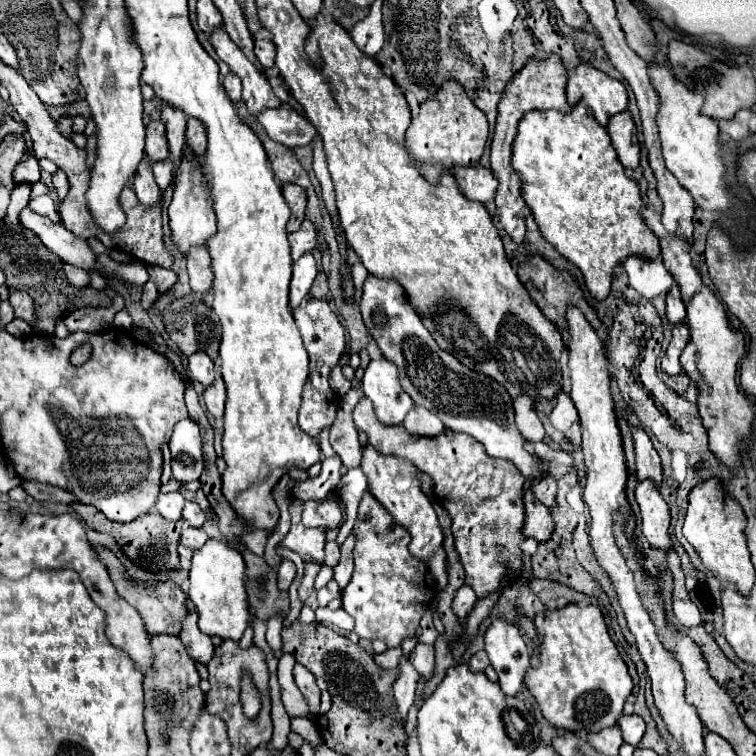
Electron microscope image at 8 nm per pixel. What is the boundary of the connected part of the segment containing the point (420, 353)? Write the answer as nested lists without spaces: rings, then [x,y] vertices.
[[[369,275],[363,285],[359,307],[371,337],[377,341],[383,357],[397,365],[399,383],[415,405],[435,413],[447,429],[477,439],[489,457],[511,459],[523,477],[537,477],[541,473],[537,457],[523,449],[523,435],[513,421],[513,403],[505,387],[485,373],[471,371],[451,353],[441,351],[431,333],[423,327],[415,309],[409,305],[399,283]]]

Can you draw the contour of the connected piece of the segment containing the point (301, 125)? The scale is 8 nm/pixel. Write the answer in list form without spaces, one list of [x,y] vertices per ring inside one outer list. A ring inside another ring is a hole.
[[[283,103],[277,109],[263,109],[257,115],[257,119],[273,141],[277,141],[289,149],[307,145],[315,137],[313,125],[287,103]]]

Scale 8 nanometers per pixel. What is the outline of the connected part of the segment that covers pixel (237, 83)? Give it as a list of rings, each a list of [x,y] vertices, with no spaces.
[[[229,73],[225,79],[223,79],[223,87],[229,95],[231,101],[241,101],[241,79],[233,73]]]

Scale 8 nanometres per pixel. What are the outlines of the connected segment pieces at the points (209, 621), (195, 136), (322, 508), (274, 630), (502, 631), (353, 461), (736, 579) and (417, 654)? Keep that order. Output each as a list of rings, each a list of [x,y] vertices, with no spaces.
[[[209,539],[201,549],[193,551],[191,569],[189,569],[189,593],[191,603],[199,613],[199,629],[207,635],[219,635],[223,639],[239,641],[245,627],[249,625],[249,597],[247,597],[247,577],[245,577],[245,561],[241,553],[229,547],[225,541]]]
[[[189,119],[187,121],[187,131],[185,131],[185,143],[187,149],[195,155],[203,155],[207,149],[207,135],[205,135],[205,127],[201,125],[201,121],[197,119]]]
[[[325,499],[325,501],[317,501],[311,505],[311,501],[305,503],[303,509],[303,521],[309,527],[327,527],[327,529],[335,529],[337,525],[341,525],[343,521],[343,509],[335,499]]]
[[[275,617],[275,619],[269,619],[267,621],[267,643],[271,647],[271,651],[281,651],[281,645],[283,645],[283,639],[281,639],[281,619]]]
[[[495,619],[485,631],[485,651],[497,671],[501,691],[517,695],[523,687],[525,671],[529,669],[529,649],[515,625]]]
[[[357,381],[357,385],[353,385],[349,393],[341,397],[337,419],[331,425],[331,447],[341,457],[345,467],[357,467],[361,463],[361,445],[351,419],[351,411],[361,397],[361,381]]]
[[[709,479],[707,483],[701,483],[689,493],[689,507],[683,521],[683,537],[693,545],[703,565],[717,579],[737,585],[737,591],[743,597],[749,597],[755,583],[755,567],[749,561],[749,549],[743,529],[745,515],[741,511],[741,505],[725,495],[719,479]]]
[[[417,643],[417,647],[411,651],[411,663],[413,663],[413,667],[421,673],[423,679],[429,679],[431,673],[433,673],[433,665],[435,665],[433,645]]]

